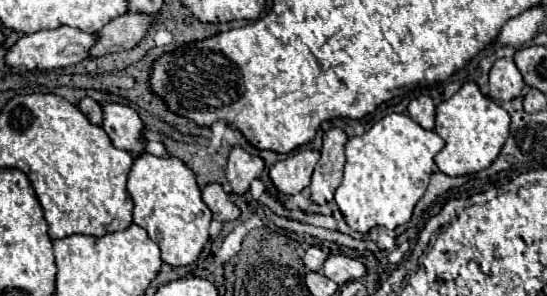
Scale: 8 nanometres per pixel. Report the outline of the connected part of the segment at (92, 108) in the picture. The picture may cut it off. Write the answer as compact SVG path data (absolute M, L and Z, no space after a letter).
M85 97L85 99L79 103L79 109L81 109L81 113L83 113L93 125L101 125L101 121L103 121L103 109L101 109L101 105L99 105L97 101L93 101L91 97Z

